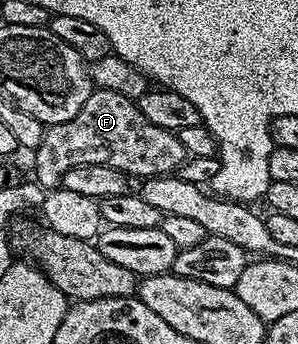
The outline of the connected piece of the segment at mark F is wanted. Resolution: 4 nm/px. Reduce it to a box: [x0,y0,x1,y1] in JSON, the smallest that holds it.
[31,89,186,189]

